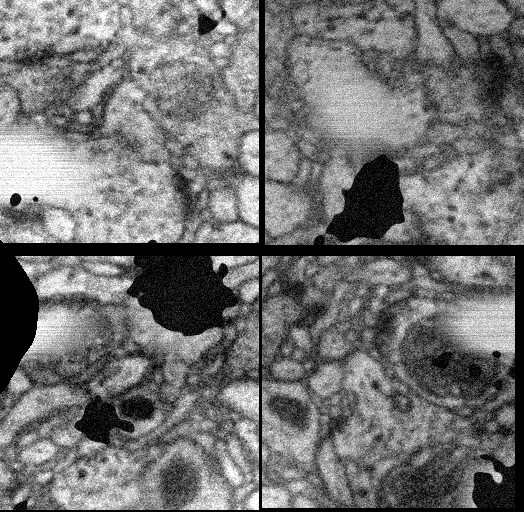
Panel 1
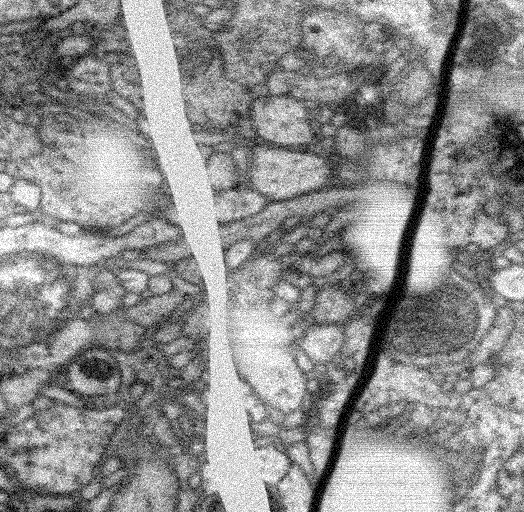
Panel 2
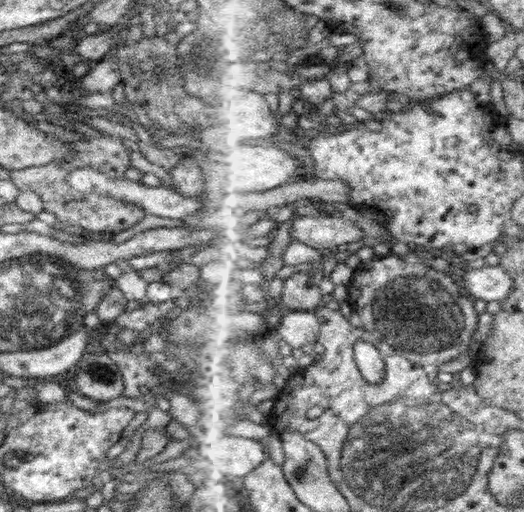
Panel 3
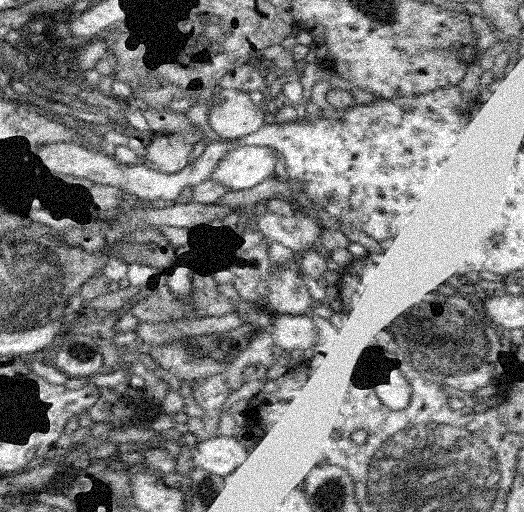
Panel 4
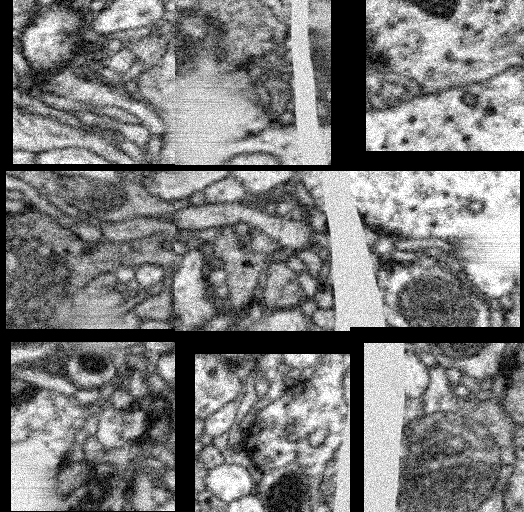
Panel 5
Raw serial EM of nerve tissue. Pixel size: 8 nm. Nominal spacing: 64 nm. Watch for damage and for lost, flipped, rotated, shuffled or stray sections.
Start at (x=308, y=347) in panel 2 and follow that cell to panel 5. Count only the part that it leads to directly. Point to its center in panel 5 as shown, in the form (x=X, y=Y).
(x=289, y=326)

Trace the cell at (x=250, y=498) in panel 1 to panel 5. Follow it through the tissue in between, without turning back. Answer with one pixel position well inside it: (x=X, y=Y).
(x=228, y=481)

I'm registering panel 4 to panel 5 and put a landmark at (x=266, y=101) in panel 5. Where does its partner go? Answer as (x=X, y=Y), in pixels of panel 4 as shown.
(x=271, y=95)

